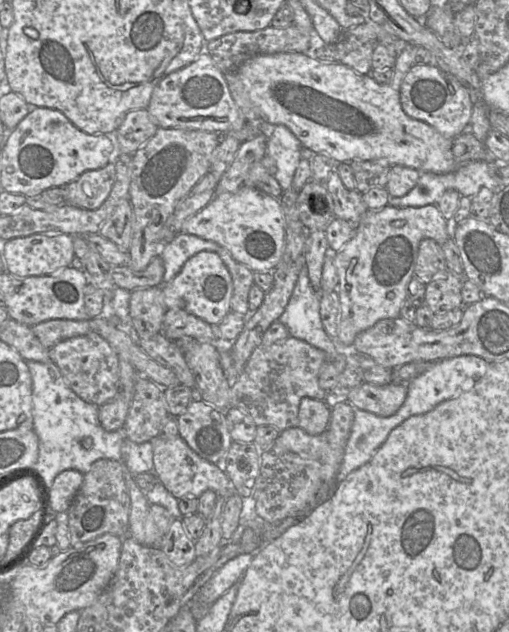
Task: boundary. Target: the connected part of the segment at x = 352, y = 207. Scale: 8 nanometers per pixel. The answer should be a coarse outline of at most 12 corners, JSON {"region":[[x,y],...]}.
{"region":[[337,170],[325,185],[335,217],[356,229],[368,210],[362,193],[348,190]]}

